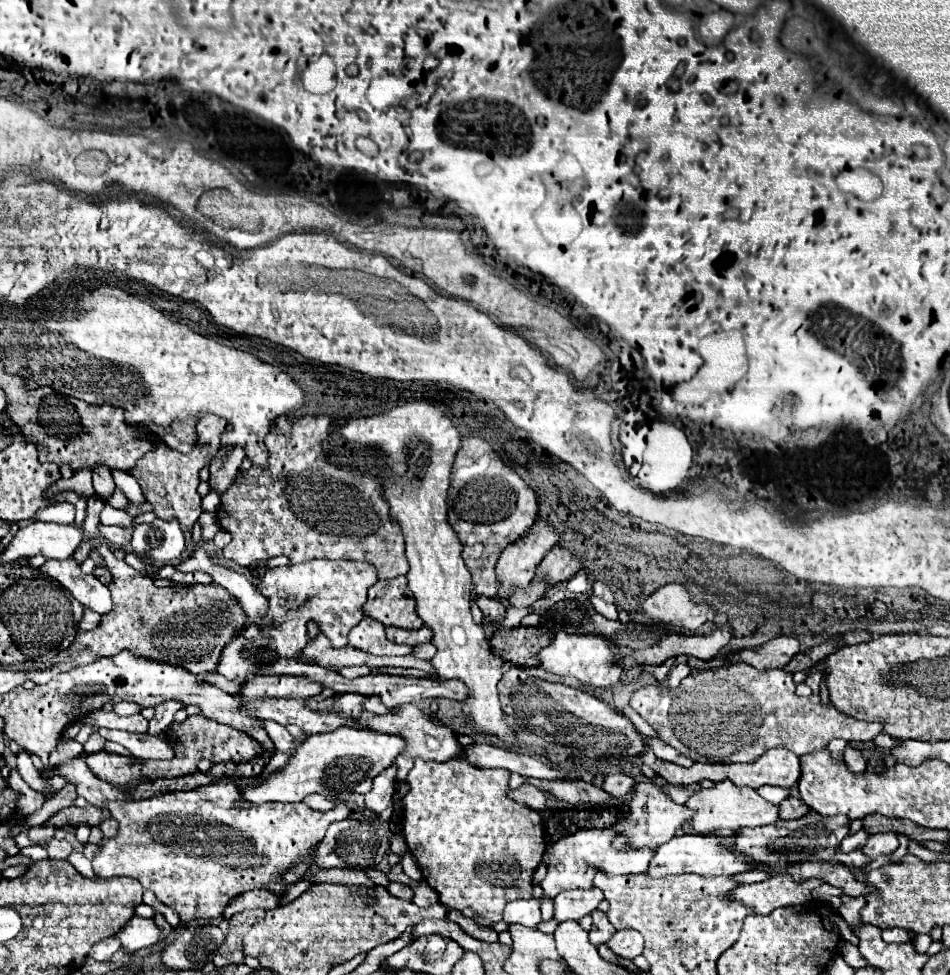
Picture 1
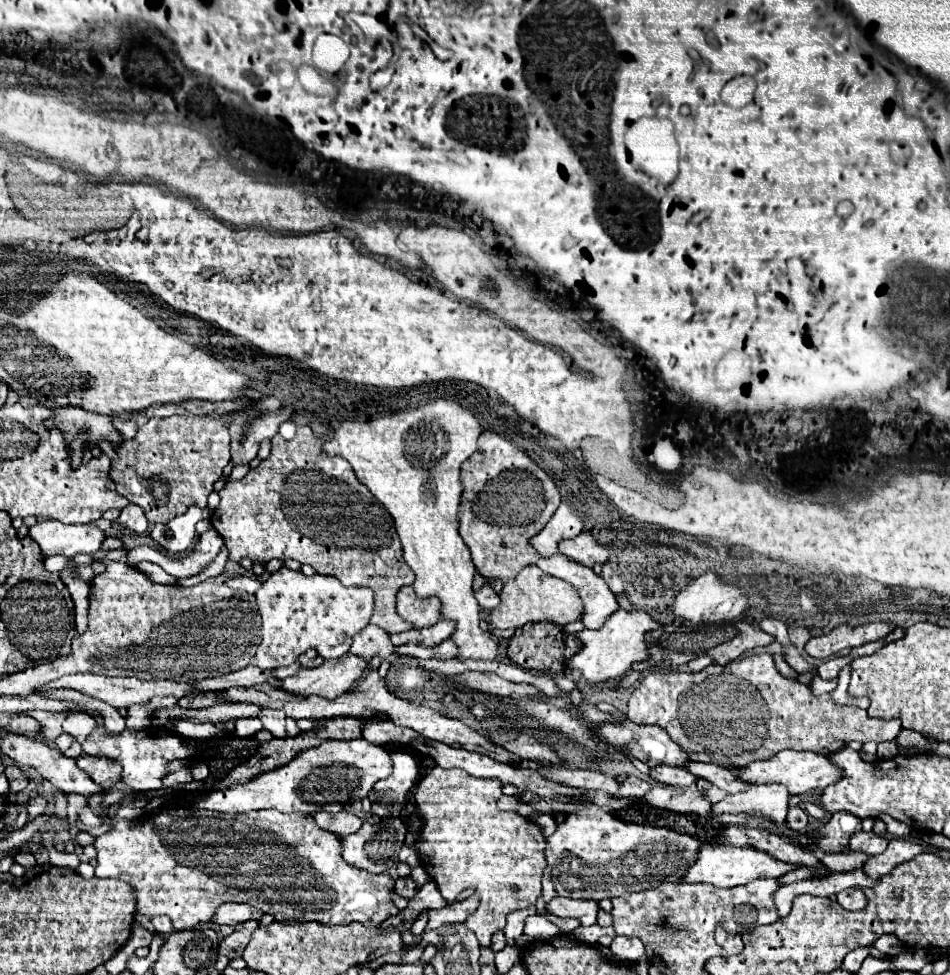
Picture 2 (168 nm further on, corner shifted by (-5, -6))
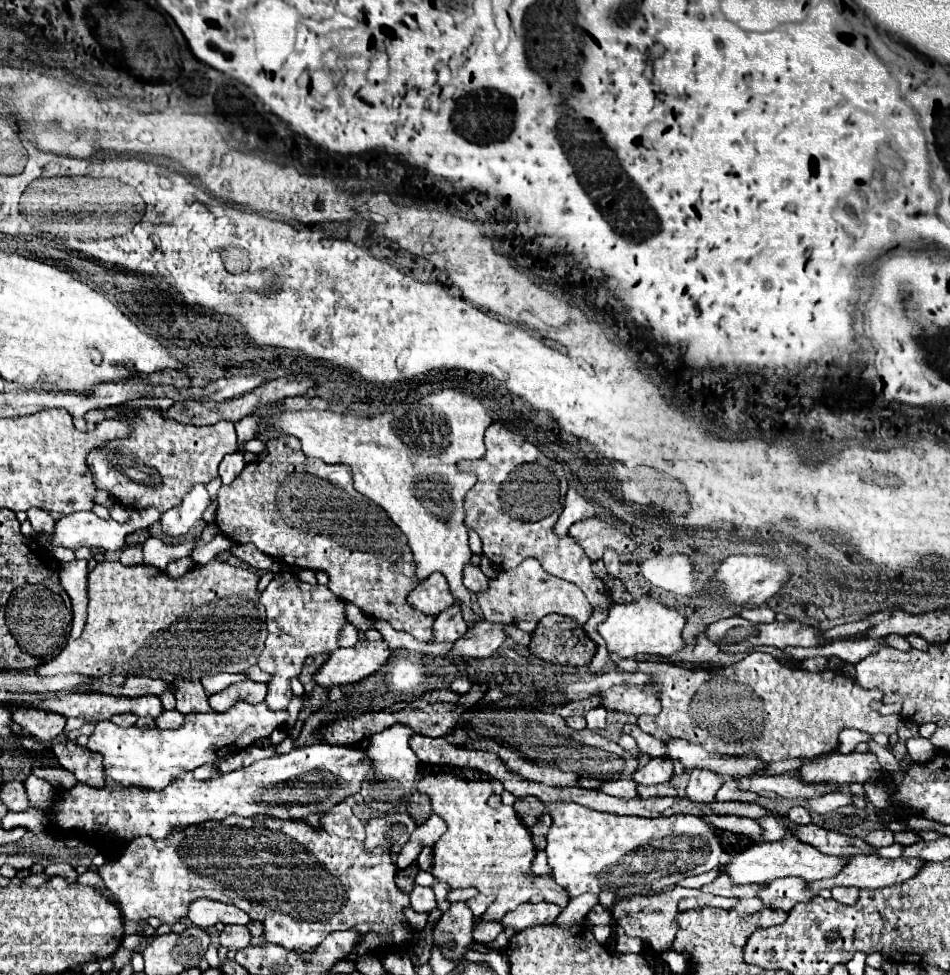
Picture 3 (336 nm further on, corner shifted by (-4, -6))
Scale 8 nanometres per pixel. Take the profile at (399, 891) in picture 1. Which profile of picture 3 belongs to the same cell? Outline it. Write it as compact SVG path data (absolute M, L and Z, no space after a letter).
M414 862L414 864L410 864L408 868L404 868L404 870L398 870L396 872L396 886L402 890L402 892L406 892L406 894L410 894L412 892L412 888L414 888L414 878L416 878L416 874L420 872L420 866L418 866L418 862Z

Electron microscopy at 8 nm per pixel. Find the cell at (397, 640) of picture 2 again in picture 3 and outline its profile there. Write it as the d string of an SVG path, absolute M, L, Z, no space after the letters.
M452 604L444 612L440 612L434 620L434 638L432 642L456 642L466 634L466 622L462 620L460 606Z

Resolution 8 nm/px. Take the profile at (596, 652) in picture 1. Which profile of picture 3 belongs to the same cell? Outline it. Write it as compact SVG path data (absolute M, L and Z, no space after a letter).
M640 598L636 602L630 602L630 604L612 604L606 620L602 624L598 624L598 634L606 640L606 648L610 654L618 654L620 658L638 658L638 656L670 656L674 652L678 652L682 648L682 628L684 628L686 620L682 614L678 614L676 610L670 610L666 608L664 604L656 602L654 598Z

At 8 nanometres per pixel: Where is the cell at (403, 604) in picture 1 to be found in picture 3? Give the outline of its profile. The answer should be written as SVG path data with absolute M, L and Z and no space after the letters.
M434 572L430 578L426 578L426 582L416 586L408 594L406 600L414 610L420 610L420 612L424 612L428 616L436 616L436 614L440 614L442 610L446 610L446 608L450 608L454 604L448 582L438 572Z

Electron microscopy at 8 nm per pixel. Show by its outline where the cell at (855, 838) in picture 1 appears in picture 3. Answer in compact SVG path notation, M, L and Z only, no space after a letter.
M878 828L878 830L872 830L868 832L868 836L864 838L866 844L870 844L872 848L882 848L882 846L890 846L894 844L894 836L888 828Z

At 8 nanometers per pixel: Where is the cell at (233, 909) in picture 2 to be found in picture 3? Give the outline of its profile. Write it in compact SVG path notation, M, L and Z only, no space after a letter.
M194 900L188 910L188 920L198 928L210 928L218 922L222 924L248 924L250 918L246 912L232 904L222 904L214 900Z

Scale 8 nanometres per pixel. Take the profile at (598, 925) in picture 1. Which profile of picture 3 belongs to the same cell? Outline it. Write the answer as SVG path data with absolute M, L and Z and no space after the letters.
M596 904L596 906L588 912L586 920L592 922L592 924L602 924L602 926L604 926L604 924L612 924L610 912L608 912L604 906L600 906L600 904Z

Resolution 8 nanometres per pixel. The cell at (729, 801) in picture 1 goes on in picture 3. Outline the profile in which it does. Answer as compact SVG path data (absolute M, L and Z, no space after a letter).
M837 792L809 799L808 804L811 811L822 815L828 812L832 812L838 808L852 805L853 800L850 795Z

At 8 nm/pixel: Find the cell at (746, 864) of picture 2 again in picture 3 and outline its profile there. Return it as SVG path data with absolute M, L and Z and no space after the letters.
M786 838L780 842L758 842L758 844L746 846L744 850L736 852L734 858L728 860L728 864L724 864L720 872L728 874L734 884L764 884L764 882L784 878L784 876L800 876L806 882L814 882L814 880L836 876L846 864L848 864L846 856L842 858L828 856L828 854L818 852L810 844L804 844L796 838Z

